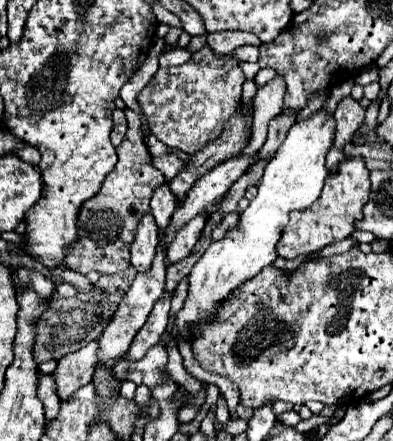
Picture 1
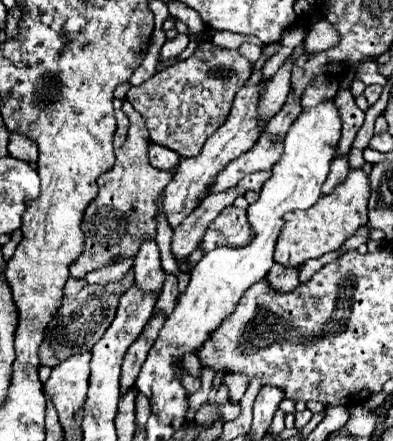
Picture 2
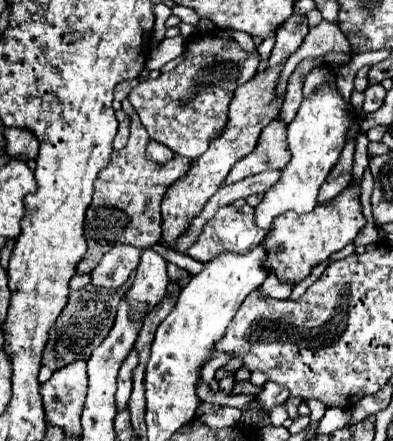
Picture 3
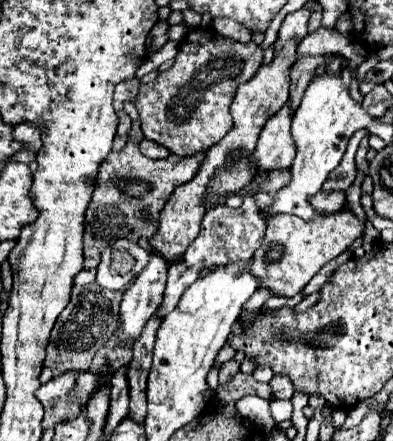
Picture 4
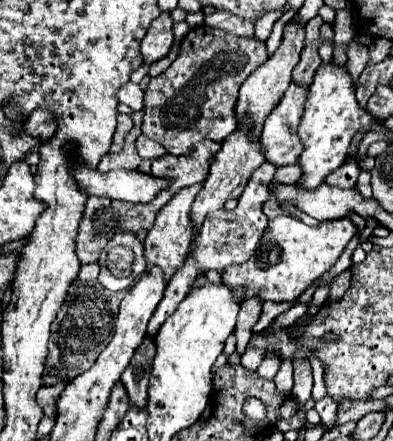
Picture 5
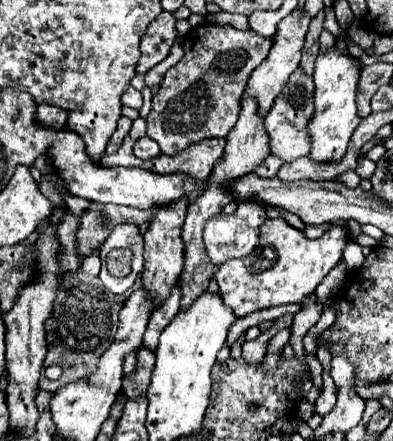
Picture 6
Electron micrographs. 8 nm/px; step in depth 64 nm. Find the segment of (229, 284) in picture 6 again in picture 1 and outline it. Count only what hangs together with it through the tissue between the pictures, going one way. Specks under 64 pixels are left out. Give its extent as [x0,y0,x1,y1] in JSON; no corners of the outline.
[276,156,370,260]

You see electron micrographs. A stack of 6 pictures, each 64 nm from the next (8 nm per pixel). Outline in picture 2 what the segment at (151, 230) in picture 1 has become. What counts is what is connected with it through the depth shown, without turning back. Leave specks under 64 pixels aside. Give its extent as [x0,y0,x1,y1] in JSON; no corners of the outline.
[134,240,164,294]

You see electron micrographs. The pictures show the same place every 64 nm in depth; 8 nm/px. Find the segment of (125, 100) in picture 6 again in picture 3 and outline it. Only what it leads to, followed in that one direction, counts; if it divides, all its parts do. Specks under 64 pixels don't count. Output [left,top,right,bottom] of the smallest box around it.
[114,78,140,102]

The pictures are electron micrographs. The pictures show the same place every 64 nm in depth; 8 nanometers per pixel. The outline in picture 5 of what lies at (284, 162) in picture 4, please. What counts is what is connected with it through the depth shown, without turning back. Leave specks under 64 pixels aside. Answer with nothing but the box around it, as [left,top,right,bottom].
[262,82,308,166]

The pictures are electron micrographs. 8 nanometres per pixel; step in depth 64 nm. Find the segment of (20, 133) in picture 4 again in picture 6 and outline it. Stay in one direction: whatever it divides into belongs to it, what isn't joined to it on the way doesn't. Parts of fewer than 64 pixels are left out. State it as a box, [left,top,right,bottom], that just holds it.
[38,104,68,128]

